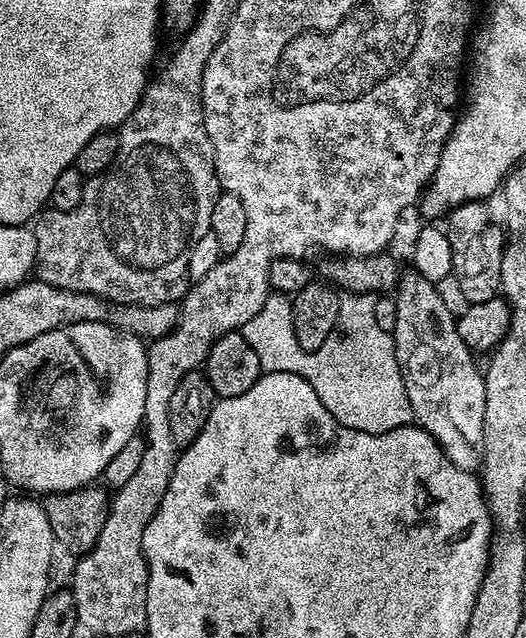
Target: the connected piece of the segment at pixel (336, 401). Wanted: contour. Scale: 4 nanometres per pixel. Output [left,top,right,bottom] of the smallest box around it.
[241,293,413,434]

